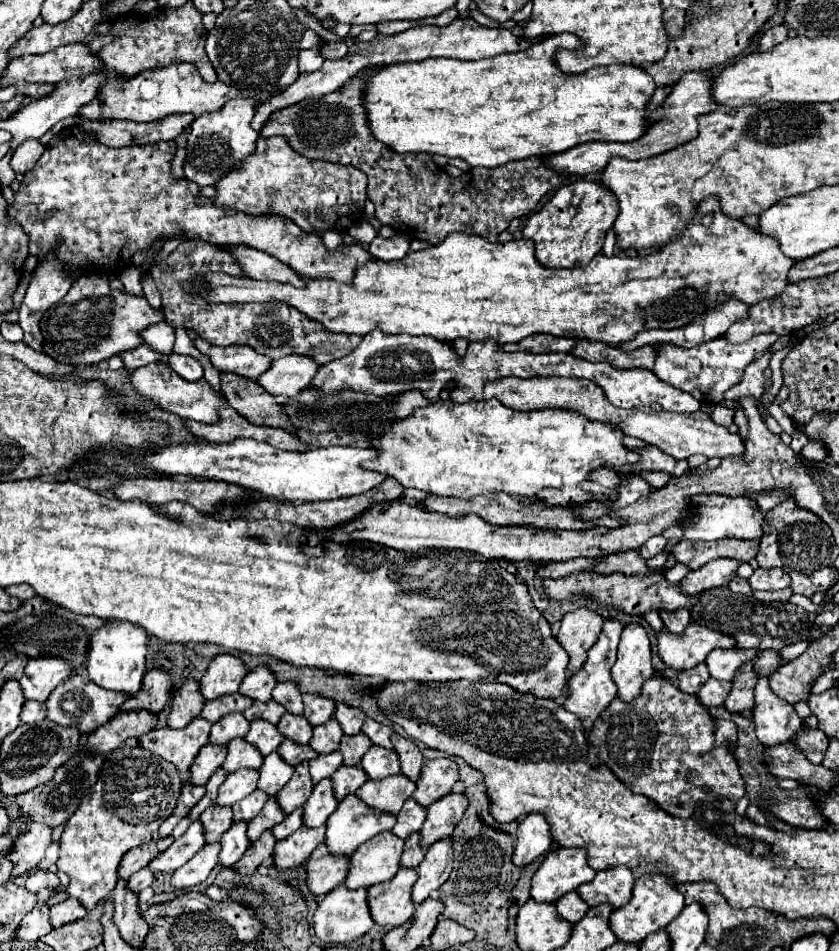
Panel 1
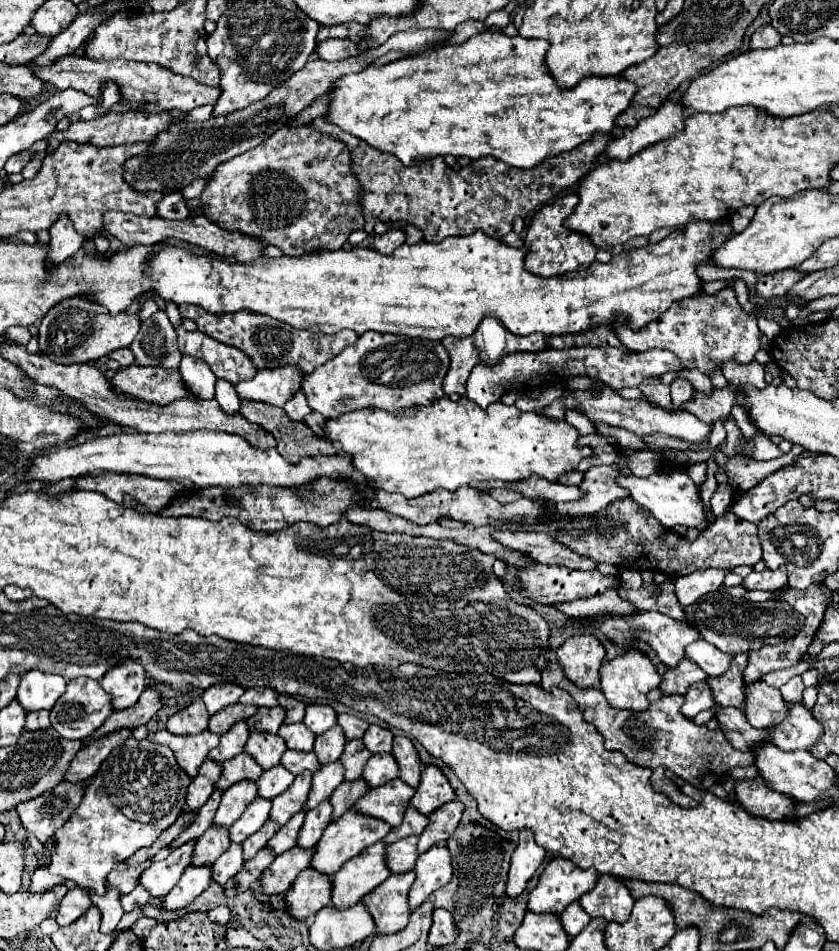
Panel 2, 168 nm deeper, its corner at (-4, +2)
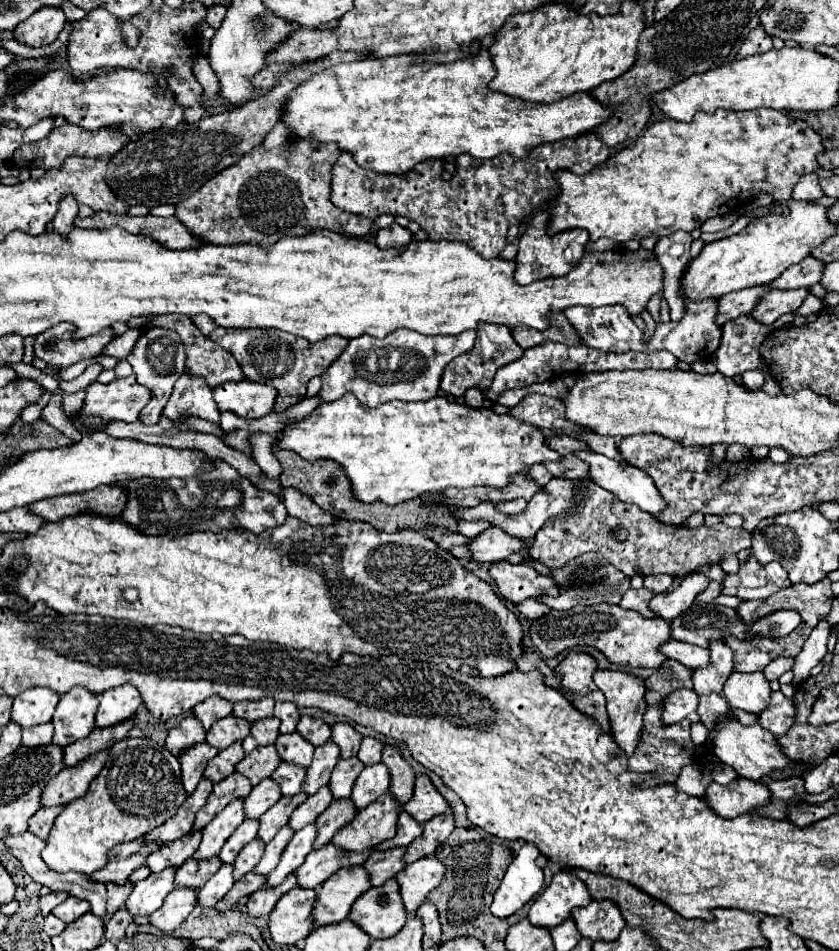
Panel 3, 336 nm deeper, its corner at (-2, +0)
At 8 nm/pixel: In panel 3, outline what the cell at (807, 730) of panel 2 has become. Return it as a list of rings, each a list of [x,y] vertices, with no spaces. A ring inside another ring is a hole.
[[[780,691],[772,693],[770,705],[760,713],[760,725],[764,729],[768,729],[774,737],[784,735],[792,723],[794,723],[794,703],[790,699],[786,699]]]

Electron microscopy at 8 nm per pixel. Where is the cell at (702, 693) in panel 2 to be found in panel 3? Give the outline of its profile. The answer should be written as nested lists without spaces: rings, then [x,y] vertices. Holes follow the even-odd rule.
[[[678,689],[662,701],[662,707],[664,707],[662,709],[662,723],[674,725],[674,723],[686,719],[688,713],[696,711],[698,695],[692,689]]]

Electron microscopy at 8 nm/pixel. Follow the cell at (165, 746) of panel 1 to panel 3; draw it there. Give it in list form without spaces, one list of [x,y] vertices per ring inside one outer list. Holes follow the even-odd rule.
[[[200,743],[198,747],[190,747],[190,751],[184,751],[180,755],[180,765],[182,765],[182,783],[186,789],[186,795],[190,795],[196,785],[202,779],[202,771],[206,769],[208,761],[214,759],[218,755],[218,751],[214,751],[214,747],[210,747],[208,743]]]

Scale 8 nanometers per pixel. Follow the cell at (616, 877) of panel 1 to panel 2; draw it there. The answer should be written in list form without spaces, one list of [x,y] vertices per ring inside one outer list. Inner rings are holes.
[[[600,875],[596,887],[580,897],[580,905],[590,917],[624,923],[630,917],[634,897],[620,877]]]

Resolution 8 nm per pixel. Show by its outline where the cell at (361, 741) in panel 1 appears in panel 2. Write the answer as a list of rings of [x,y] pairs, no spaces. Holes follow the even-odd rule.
[[[352,739],[346,743],[346,749],[340,757],[340,761],[344,763],[344,769],[346,769],[346,781],[354,781],[354,779],[360,779],[362,777],[362,769],[366,765],[366,761],[370,759],[370,751],[364,747],[364,741],[362,739]]]

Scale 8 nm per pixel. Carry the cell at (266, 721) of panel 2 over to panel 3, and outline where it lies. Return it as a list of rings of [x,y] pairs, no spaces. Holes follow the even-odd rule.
[[[270,717],[270,719],[260,719],[258,723],[252,725],[252,731],[250,731],[250,741],[246,739],[242,745],[244,745],[244,751],[250,753],[252,749],[260,747],[260,745],[272,745],[278,737],[278,719]]]

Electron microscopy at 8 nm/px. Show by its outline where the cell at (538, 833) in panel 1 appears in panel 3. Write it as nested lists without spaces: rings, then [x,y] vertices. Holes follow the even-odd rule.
[[[524,843],[512,865],[508,867],[500,887],[494,893],[494,903],[490,907],[492,915],[504,919],[514,915],[518,909],[522,909],[534,895],[540,893],[544,885],[544,873],[536,865],[536,857],[540,851]]]

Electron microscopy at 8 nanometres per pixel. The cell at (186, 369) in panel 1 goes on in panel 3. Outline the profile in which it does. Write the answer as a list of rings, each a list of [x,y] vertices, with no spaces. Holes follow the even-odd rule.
[[[180,375],[178,383],[174,385],[174,393],[164,407],[164,415],[174,421],[182,423],[186,417],[206,419],[210,423],[220,423],[220,411],[214,407],[214,399],[210,395],[210,387],[202,383],[202,379],[194,379],[192,375]]]

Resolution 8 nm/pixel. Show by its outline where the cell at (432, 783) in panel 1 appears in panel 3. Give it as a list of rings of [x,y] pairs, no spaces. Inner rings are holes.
[[[428,775],[416,777],[414,797],[412,797],[402,809],[404,809],[408,815],[412,815],[418,823],[426,823],[426,821],[432,819],[432,817],[450,811],[446,799],[434,789],[434,785],[432,785],[432,781],[428,779]]]

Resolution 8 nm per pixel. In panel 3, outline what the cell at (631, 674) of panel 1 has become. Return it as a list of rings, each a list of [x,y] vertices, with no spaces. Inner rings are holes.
[[[596,671],[594,673],[594,683],[598,685],[598,689],[604,693],[606,697],[606,707],[608,707],[608,717],[610,717],[610,729],[612,729],[612,737],[618,743],[618,747],[622,749],[622,753],[626,757],[630,757],[634,753],[638,735],[642,731],[642,721],[644,721],[644,713],[646,713],[646,701],[644,701],[644,679],[634,677],[630,673],[624,671]]]

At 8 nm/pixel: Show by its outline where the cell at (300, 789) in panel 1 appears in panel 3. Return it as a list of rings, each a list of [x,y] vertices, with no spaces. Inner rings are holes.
[[[298,793],[294,797],[280,797],[278,803],[274,803],[262,817],[260,817],[260,829],[258,829],[258,839],[268,843],[274,839],[274,835],[290,821],[292,811],[306,801],[306,795]]]

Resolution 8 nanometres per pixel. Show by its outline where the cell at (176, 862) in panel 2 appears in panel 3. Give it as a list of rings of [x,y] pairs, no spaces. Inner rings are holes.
[[[164,869],[160,873],[152,873],[148,879],[134,883],[132,893],[126,901],[126,909],[130,915],[152,915],[162,907],[166,895],[174,889],[174,869]]]

